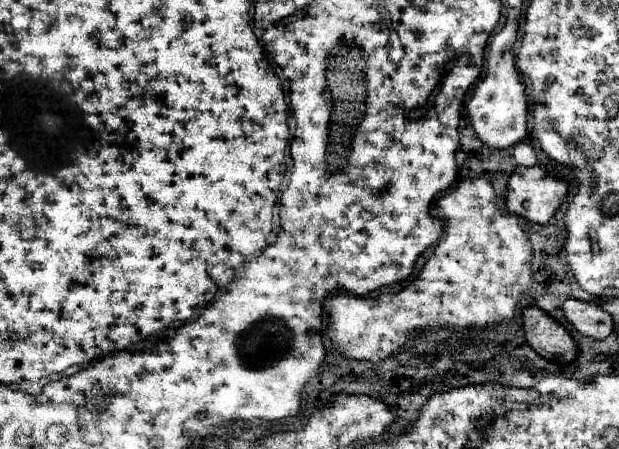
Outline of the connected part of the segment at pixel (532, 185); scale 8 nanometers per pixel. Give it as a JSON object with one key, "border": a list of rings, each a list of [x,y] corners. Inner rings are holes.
{"border":[[[518,166],[514,170],[514,174],[508,180],[508,194],[506,194],[506,210],[514,216],[522,216],[528,222],[534,224],[548,224],[548,220],[554,216],[554,212],[558,210],[558,206],[562,204],[564,196],[568,192],[568,184],[554,178],[552,174],[548,174],[544,168],[532,166],[532,168],[524,168]]]}

